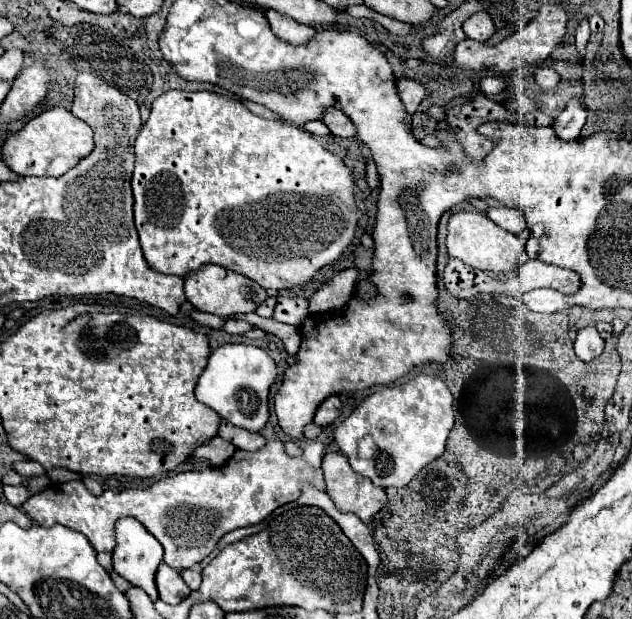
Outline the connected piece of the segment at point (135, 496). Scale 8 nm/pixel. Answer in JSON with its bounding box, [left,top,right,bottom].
[25,442,325,568]

